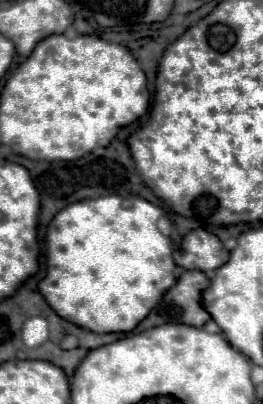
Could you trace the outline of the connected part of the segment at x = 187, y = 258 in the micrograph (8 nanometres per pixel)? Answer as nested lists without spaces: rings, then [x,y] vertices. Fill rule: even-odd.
[[[206,229],[190,231],[182,239],[182,245],[174,251],[176,265],[198,271],[214,271],[224,265],[228,257],[230,253],[224,249],[222,241]]]

